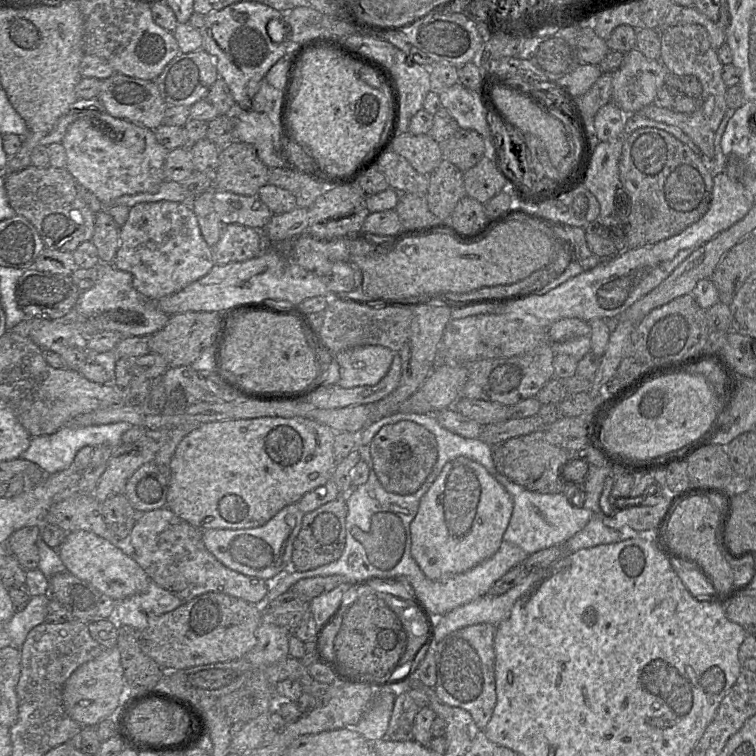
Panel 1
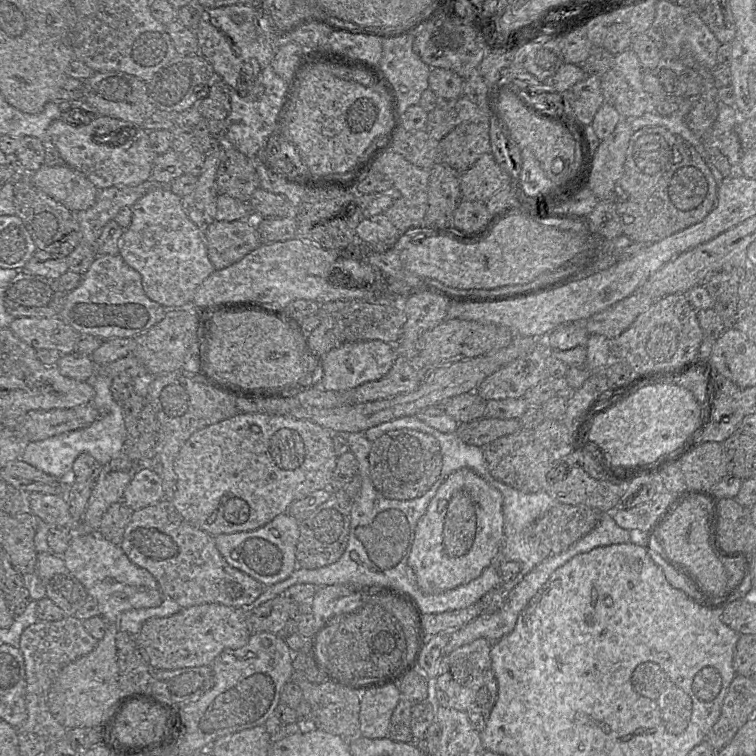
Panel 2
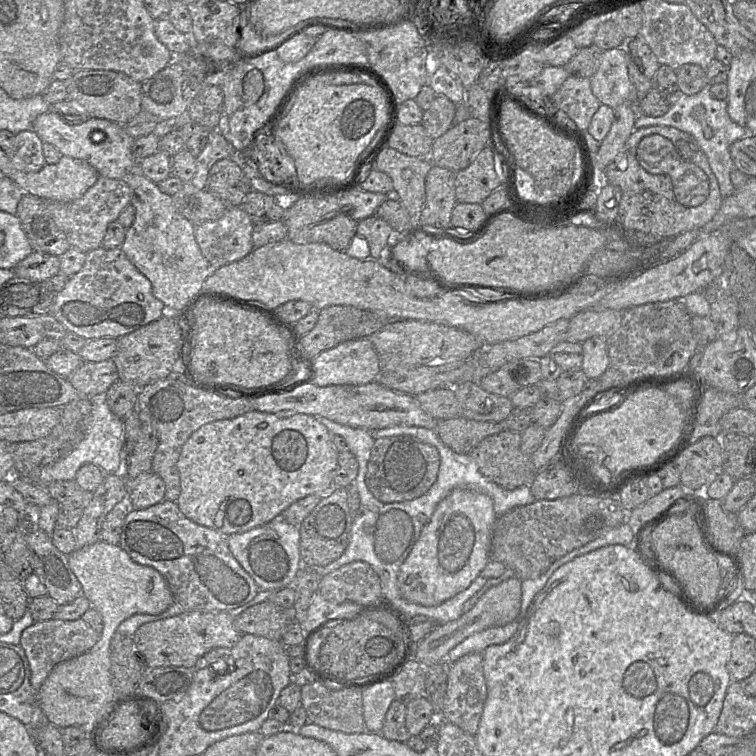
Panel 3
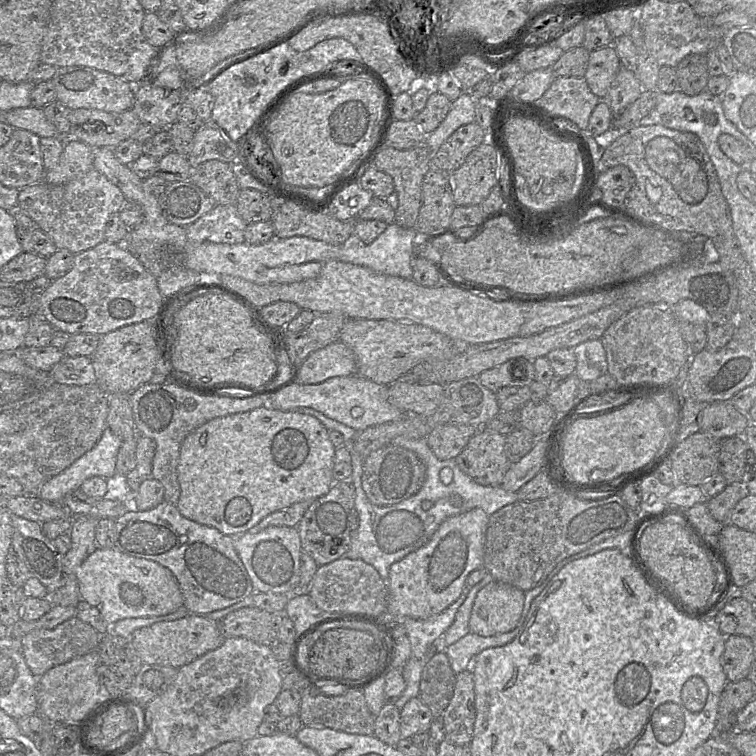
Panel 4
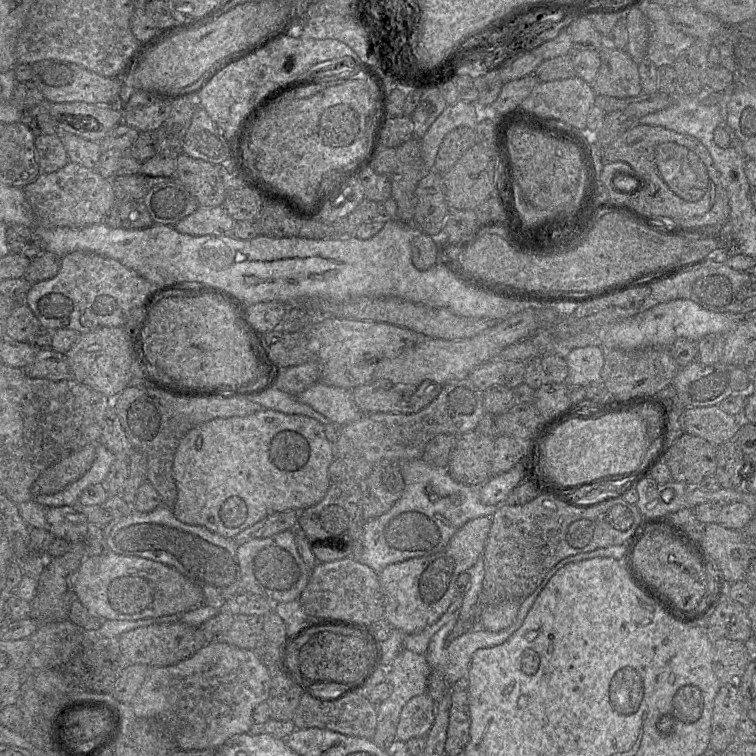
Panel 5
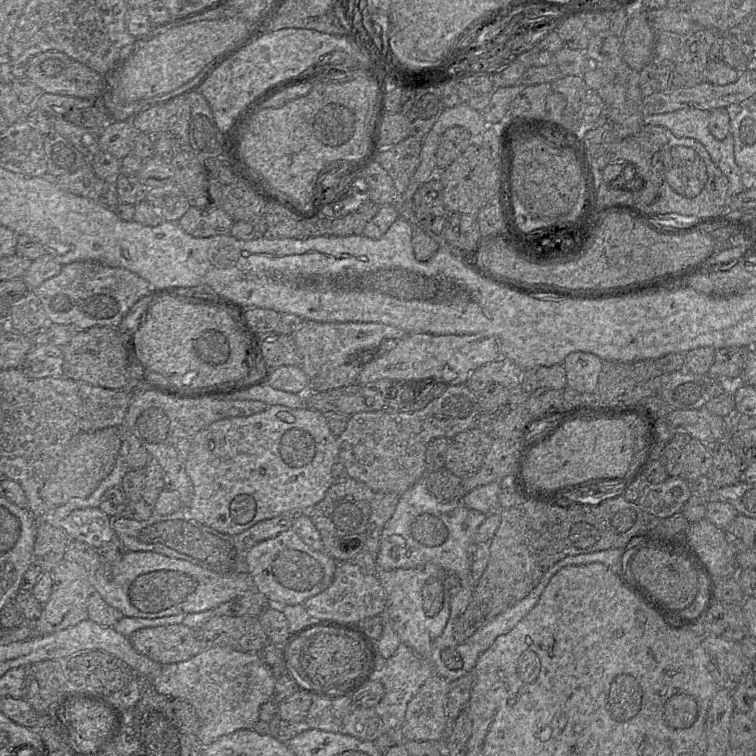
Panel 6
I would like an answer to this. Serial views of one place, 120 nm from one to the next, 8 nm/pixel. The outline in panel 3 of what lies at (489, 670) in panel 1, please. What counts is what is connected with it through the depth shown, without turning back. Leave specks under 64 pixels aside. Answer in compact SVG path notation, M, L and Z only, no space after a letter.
M474 652L449 663L447 689L439 714L440 722L450 722L463 731L476 735L487 699L487 686L483 672L483 654Z

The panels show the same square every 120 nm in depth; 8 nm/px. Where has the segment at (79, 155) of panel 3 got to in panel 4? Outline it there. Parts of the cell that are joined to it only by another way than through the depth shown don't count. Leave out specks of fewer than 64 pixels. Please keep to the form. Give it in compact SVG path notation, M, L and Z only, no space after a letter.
M29 106L10 110L6 113L5 123L14 129L28 130L40 138L60 137L56 127L46 118L43 108Z

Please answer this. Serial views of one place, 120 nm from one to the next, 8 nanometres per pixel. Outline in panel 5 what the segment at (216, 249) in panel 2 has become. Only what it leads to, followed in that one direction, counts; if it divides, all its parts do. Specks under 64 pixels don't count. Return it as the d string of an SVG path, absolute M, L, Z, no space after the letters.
M222 206L200 207L176 226L179 232L192 236L225 235L234 236L235 220Z

